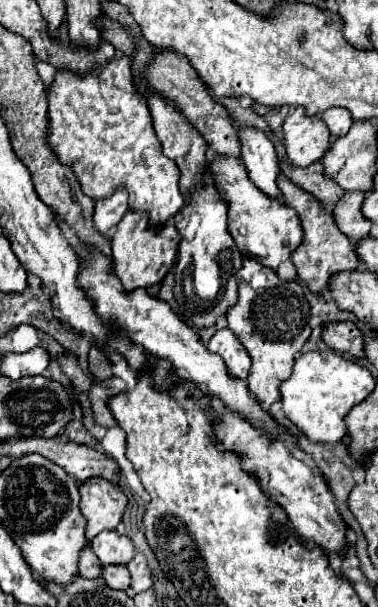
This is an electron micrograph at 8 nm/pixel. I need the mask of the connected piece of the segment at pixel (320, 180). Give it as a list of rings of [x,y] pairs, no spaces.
[[[272,139],[274,145],[276,145],[276,151],[278,151],[278,159],[280,159],[280,171],[296,185],[300,185],[302,189],[306,189],[308,193],[312,193],[316,199],[320,199],[320,203],[324,205],[336,205],[338,199],[344,195],[344,189],[334,181],[330,179],[328,175],[324,175],[324,167],[320,161],[314,163],[314,173],[312,173],[312,167],[292,167],[286,159],[286,153],[284,153],[284,145],[278,143],[276,139]]]

